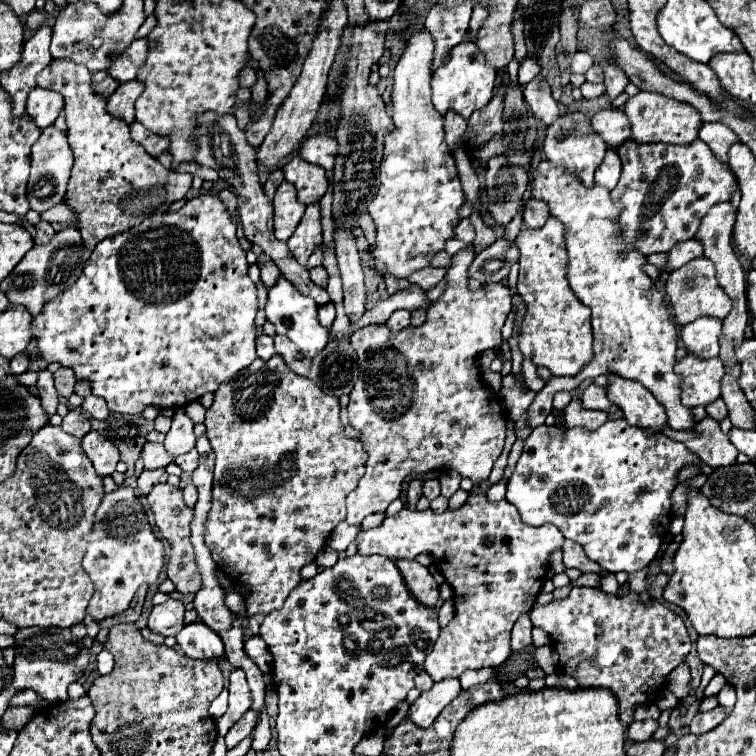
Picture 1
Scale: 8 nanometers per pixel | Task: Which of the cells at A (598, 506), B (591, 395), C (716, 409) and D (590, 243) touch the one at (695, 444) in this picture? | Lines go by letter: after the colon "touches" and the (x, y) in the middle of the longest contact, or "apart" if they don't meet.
A: touches (687, 448)
B: apart
C: touches (713, 418)
D: touches (683, 430)

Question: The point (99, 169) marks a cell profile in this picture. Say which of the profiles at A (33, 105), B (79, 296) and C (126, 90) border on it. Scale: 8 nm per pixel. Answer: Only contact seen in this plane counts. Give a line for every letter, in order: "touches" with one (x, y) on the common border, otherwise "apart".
A: touches (54, 91)
B: touches (128, 229)
C: touches (114, 115)

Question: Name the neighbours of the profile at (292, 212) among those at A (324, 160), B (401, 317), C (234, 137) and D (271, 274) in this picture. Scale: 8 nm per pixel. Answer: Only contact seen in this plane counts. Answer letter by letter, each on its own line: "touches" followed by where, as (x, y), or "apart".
A: apart
B: apart
C: touches (273, 224)
D: apart

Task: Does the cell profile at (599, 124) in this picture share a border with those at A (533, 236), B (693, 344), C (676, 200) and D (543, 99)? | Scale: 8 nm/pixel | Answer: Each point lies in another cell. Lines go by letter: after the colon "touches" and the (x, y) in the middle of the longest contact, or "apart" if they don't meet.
A: apart
B: apart
C: touches (624, 142)
D: apart

